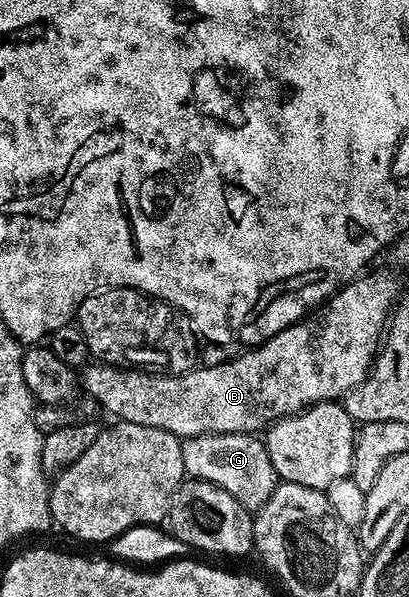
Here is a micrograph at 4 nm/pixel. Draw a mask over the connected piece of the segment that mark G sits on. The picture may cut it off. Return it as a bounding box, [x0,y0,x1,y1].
[181,434,280,510]

